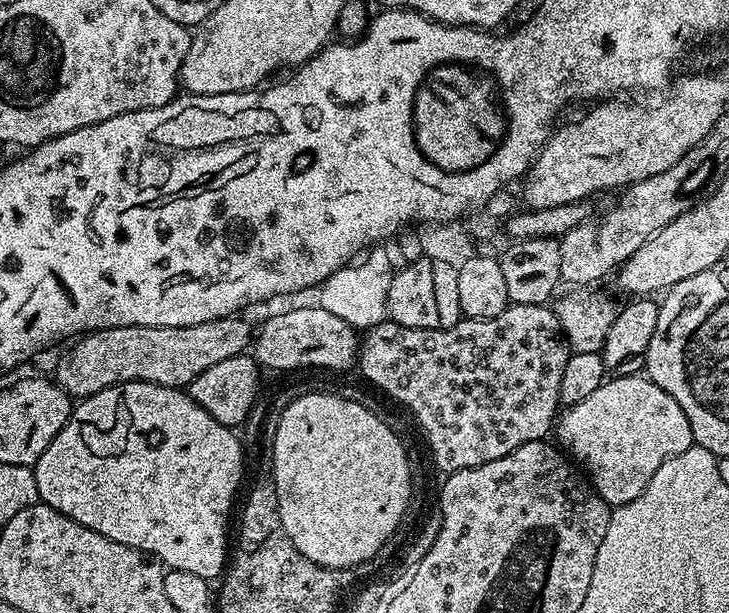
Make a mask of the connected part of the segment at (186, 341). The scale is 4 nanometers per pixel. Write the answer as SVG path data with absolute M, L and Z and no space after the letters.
M235 315L185 328L104 328L100 332L89 332L79 337L73 343L76 345L57 362L55 383L73 398L93 396L115 384L125 384L135 380L181 390L187 389L188 385L194 382L194 378L202 374L202 370L210 370L210 366L218 362L226 362L226 358L239 356L247 349L244 348L247 344L249 347L254 336L254 328L240 319L239 315Z

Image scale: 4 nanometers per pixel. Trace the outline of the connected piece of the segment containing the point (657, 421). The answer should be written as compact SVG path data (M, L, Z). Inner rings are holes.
M644 374L605 379L604 383L598 386L598 390L594 390L594 394L582 398L582 402L567 405L559 413L558 432L559 428L559 443L567 449L571 459L587 473L592 487L610 506L634 502L634 498L638 498L638 494L646 490L650 478L654 478L663 460L682 454L694 444L690 422L686 414L682 414L682 406L678 406L678 402L674 402L674 398L666 394L666 390L659 388Z

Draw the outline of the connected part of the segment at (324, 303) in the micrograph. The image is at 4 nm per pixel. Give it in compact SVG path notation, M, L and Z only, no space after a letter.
M373 247L355 262L330 274L330 278L326 278L323 284L319 285L318 306L322 310L330 310L330 314L342 318L342 322L350 322L350 326L357 330L367 330L383 324L388 319L388 295L393 275L394 270L386 259L384 247Z

